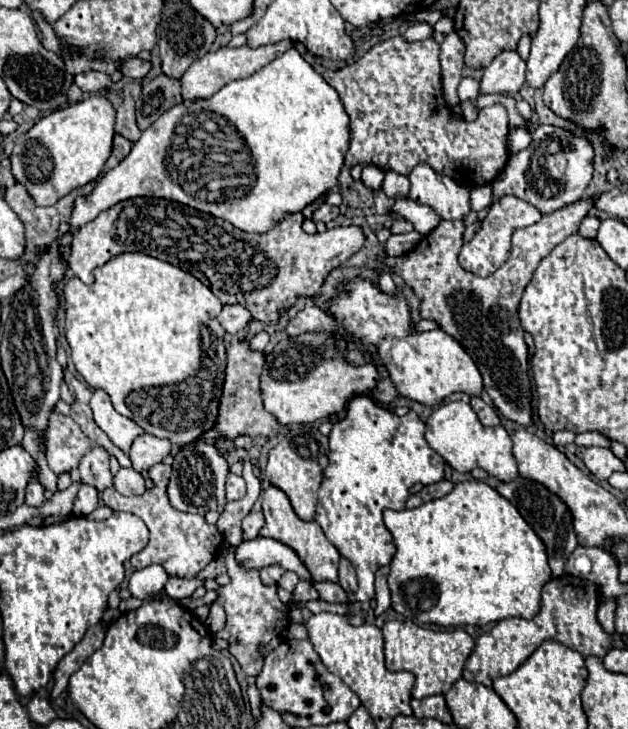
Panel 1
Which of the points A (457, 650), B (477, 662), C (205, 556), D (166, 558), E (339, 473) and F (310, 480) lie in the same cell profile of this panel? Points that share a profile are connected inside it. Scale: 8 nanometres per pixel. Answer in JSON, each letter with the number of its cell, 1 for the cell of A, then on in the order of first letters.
{"A":1,"B":2,"C":3,"D":3,"E":4,"F":5}

